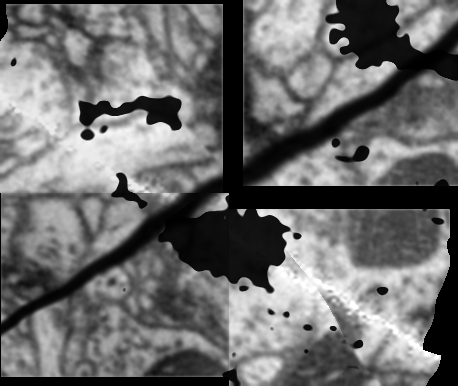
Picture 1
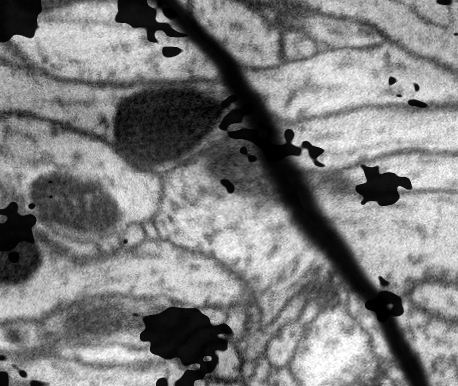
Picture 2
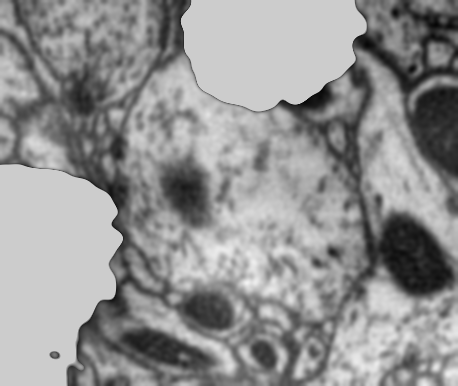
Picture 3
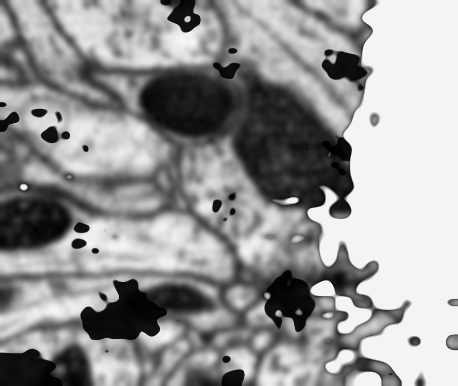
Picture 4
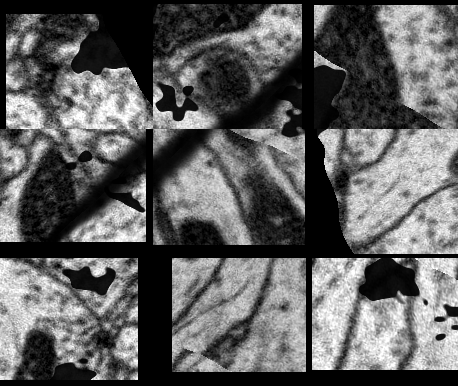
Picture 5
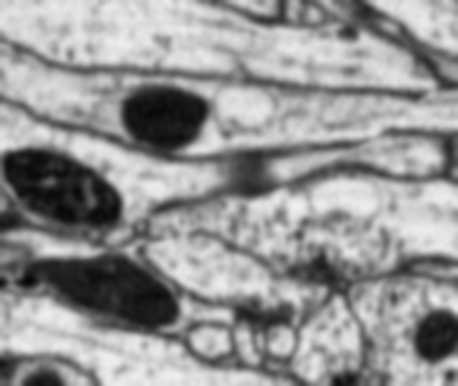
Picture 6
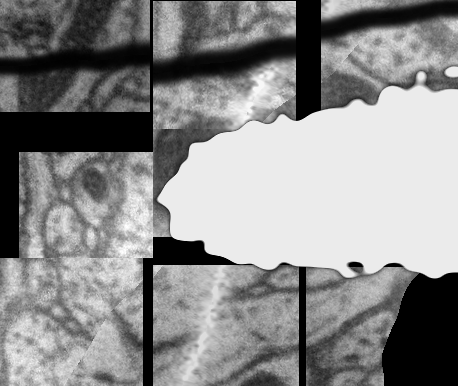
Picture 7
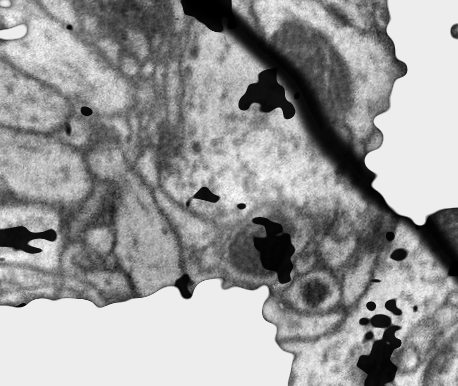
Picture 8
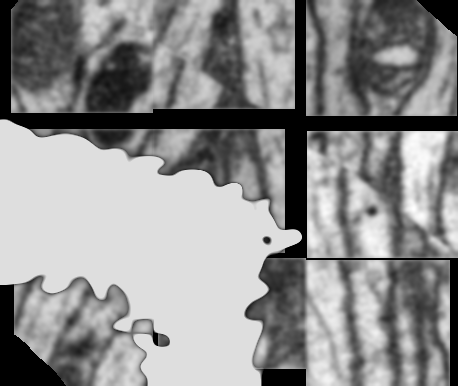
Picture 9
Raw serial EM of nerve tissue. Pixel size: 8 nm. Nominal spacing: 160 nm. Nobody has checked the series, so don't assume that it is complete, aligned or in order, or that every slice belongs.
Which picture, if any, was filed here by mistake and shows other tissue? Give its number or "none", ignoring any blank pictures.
9

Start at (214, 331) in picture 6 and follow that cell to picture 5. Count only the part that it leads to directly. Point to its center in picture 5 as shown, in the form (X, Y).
(117, 147)

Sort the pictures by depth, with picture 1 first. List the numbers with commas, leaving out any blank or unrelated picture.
1, 8, 3, 7, 5, 4, 2, 6

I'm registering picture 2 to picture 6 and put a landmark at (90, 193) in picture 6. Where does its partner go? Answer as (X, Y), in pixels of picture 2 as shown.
(108, 209)

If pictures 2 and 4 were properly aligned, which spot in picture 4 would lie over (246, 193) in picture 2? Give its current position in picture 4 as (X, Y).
(271, 184)

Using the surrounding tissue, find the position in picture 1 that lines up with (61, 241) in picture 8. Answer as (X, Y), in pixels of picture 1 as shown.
(203, 18)

